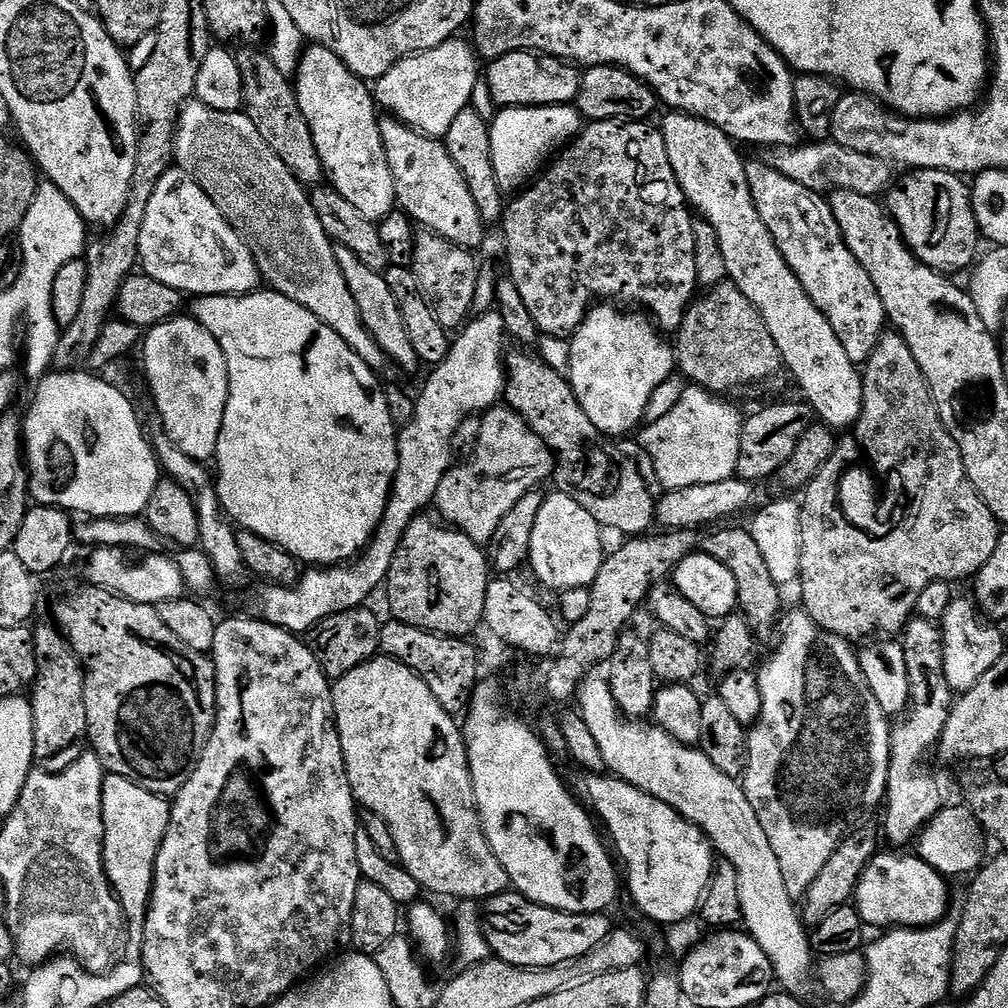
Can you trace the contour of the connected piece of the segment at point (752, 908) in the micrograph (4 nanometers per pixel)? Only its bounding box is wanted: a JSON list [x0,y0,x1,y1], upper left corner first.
[578,679,814,993]

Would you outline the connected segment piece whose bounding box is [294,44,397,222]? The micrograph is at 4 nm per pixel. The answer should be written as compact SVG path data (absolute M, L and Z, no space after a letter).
M320 44L305 47L294 87L331 187L366 218L373 222L384 220L397 207L396 191L380 133L381 117L376 116L378 105L373 89L353 74L334 50Z

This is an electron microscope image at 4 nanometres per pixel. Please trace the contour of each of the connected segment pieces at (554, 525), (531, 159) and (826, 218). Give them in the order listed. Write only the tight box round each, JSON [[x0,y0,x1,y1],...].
[[530,491,606,588],[490,104,582,190],[744,159,885,366]]

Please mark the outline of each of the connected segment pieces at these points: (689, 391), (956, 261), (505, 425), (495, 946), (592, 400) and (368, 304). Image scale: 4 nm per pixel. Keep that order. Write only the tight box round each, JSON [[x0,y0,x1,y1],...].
[[639,387,742,489],[886,168,982,274],[434,406,554,546],[482,890,614,968],[566,302,677,438],[336,248,422,372]]

